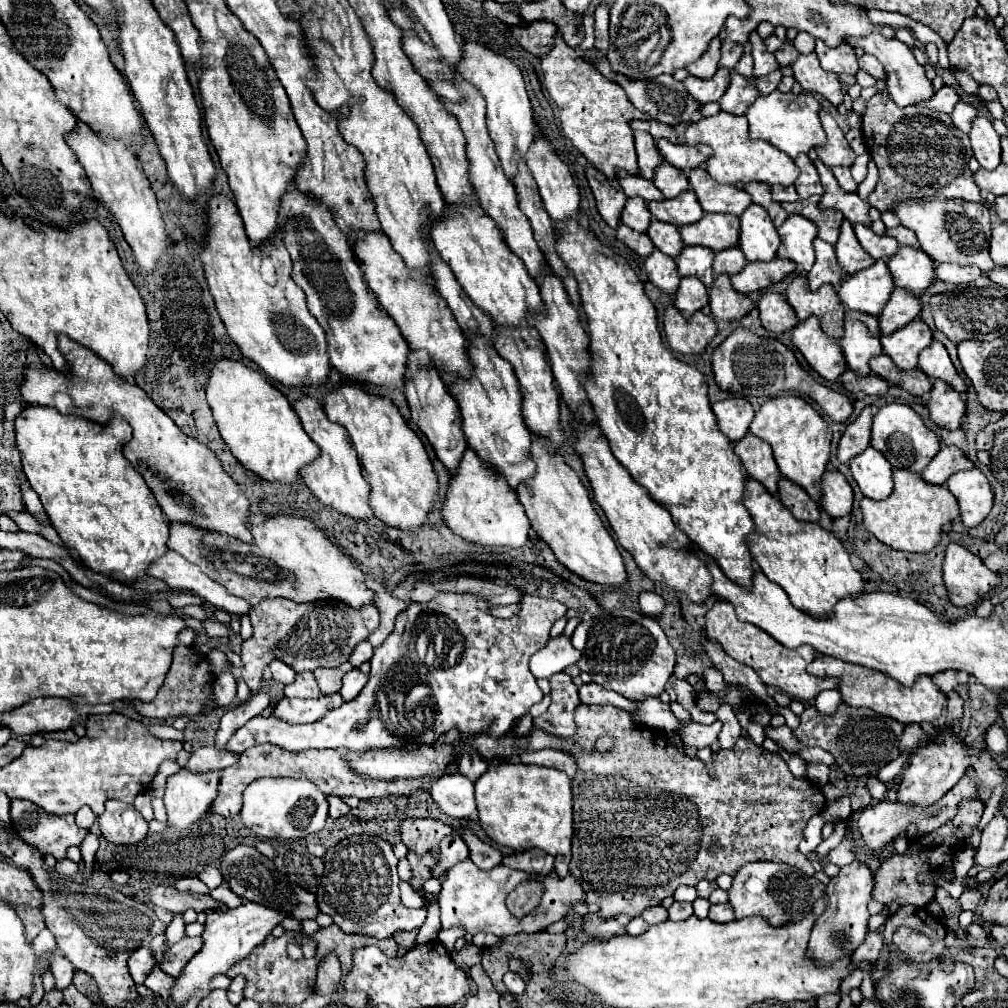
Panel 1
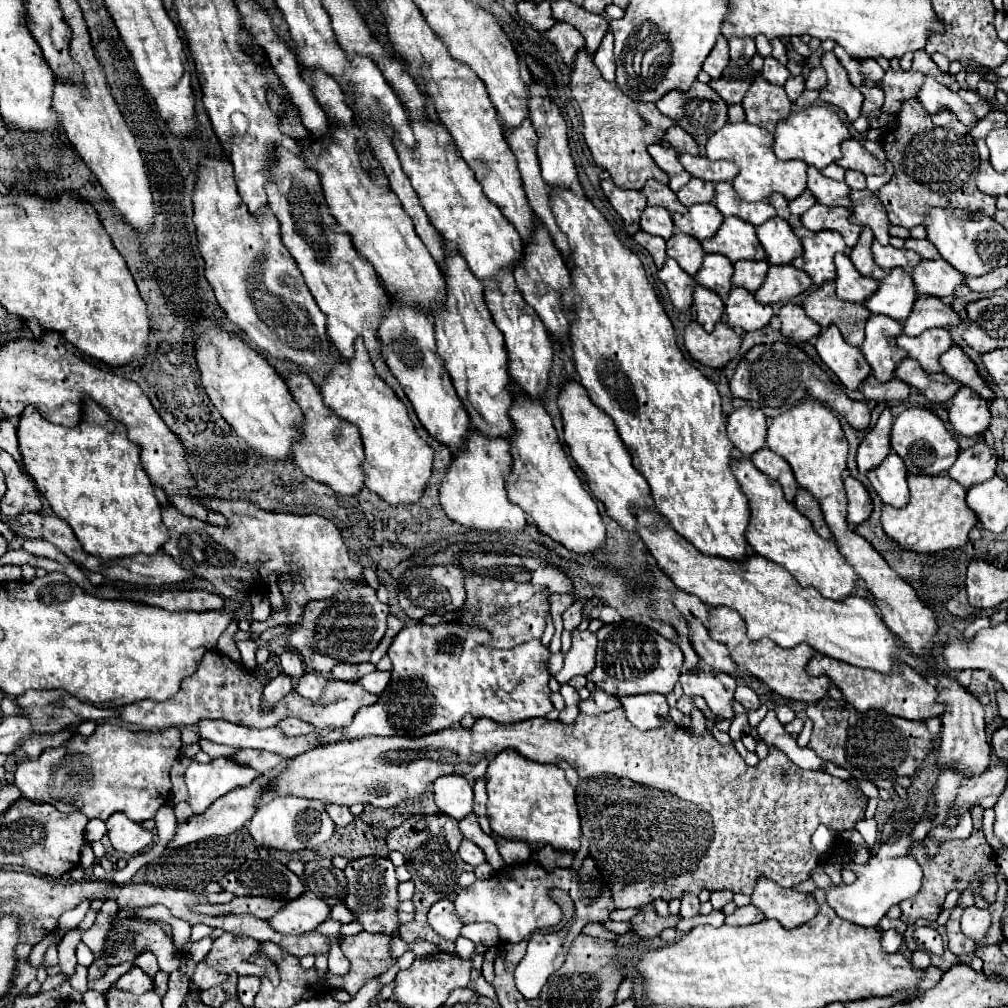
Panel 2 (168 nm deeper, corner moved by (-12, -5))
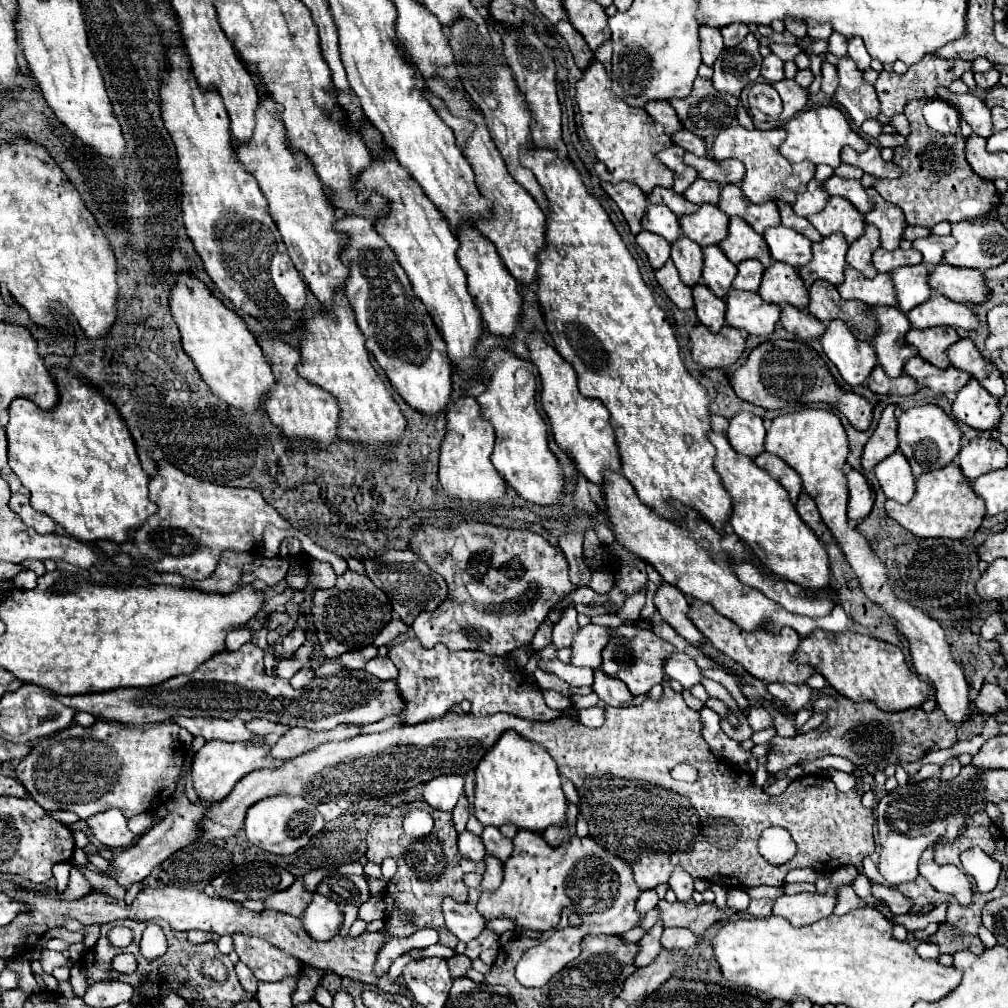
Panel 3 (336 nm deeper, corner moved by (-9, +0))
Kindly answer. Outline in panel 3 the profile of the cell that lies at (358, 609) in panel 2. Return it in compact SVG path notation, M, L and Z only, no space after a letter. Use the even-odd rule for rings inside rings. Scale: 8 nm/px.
M346 570L342 576L338 576L334 588L314 592L310 616L316 626L320 654L326 658L334 658L342 656L344 652L370 646L380 630L390 622L392 606L388 606L388 596L380 588L376 588L368 576Z

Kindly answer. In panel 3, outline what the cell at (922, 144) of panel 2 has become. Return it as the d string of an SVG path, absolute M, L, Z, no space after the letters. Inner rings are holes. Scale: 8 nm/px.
M912 100L904 108L904 116L912 130L906 136L906 144L894 148L892 158L892 162L902 170L902 176L896 180L876 180L876 192L904 212L906 224L922 228L932 228L942 220L974 220L994 210L1000 196L994 184L990 180L980 180L966 162L966 138L960 132L946 136L934 134L922 116L922 106L924 100Z

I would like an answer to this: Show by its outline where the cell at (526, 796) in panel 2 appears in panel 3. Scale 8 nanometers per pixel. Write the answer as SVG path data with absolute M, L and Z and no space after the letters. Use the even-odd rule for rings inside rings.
M506 732L488 750L476 768L476 818L484 826L514 824L530 832L544 832L548 826L566 826L568 800L560 786L560 772L552 756L516 732Z

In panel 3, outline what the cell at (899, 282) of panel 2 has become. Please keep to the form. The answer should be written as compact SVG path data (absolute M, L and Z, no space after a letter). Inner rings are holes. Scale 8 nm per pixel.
M914 264L914 266L902 266L890 272L892 282L894 282L894 292L898 300L898 308L906 314L914 306L922 304L924 298L930 296L930 286L926 282L928 276L928 266Z

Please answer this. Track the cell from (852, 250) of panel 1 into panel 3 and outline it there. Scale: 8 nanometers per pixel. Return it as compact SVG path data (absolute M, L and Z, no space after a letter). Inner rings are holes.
M868 224L864 234L850 244L848 254L846 254L846 262L856 268L858 272L862 272L866 278L874 278L878 274L878 270L872 264L872 252L880 246L880 236L876 226Z

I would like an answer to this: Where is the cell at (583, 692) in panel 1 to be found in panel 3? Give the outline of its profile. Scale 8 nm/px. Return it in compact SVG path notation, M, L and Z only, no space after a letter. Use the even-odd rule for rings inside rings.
M544 690L542 692L544 698L546 698L546 704L554 710L566 710L566 708L572 708L572 702L570 698L564 698L562 694L556 694L554 690Z

